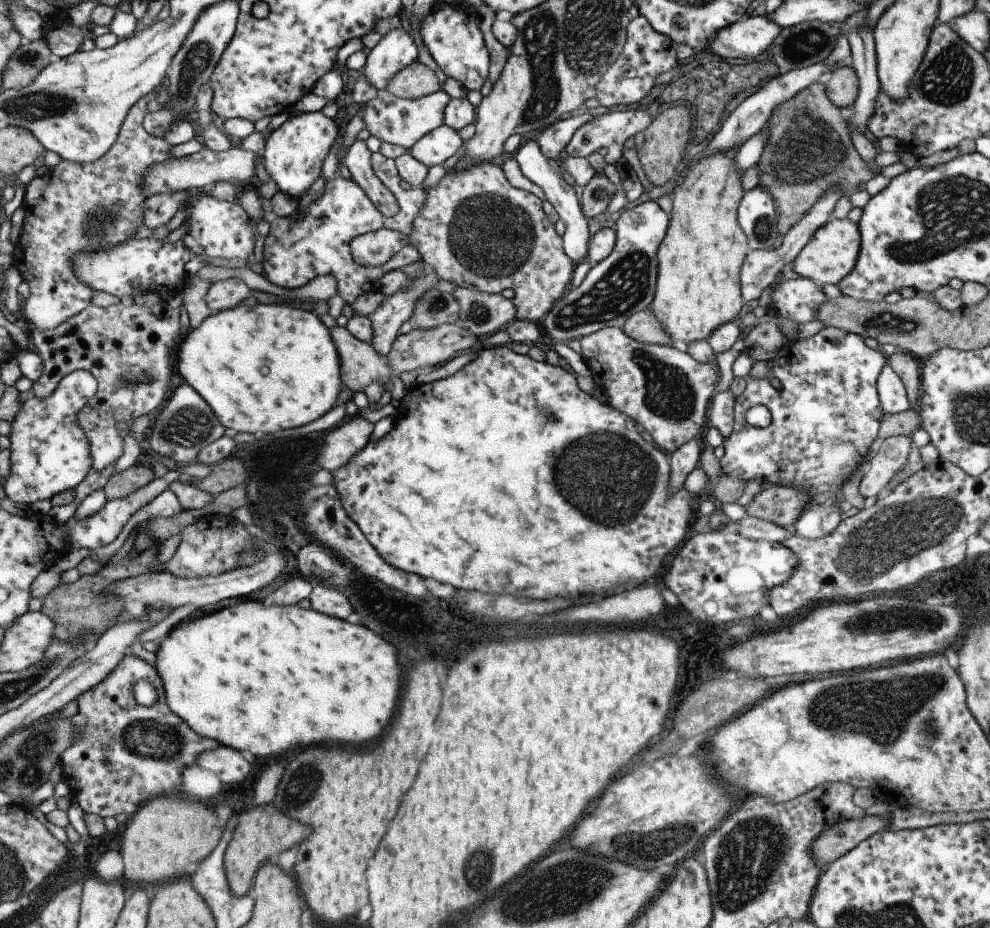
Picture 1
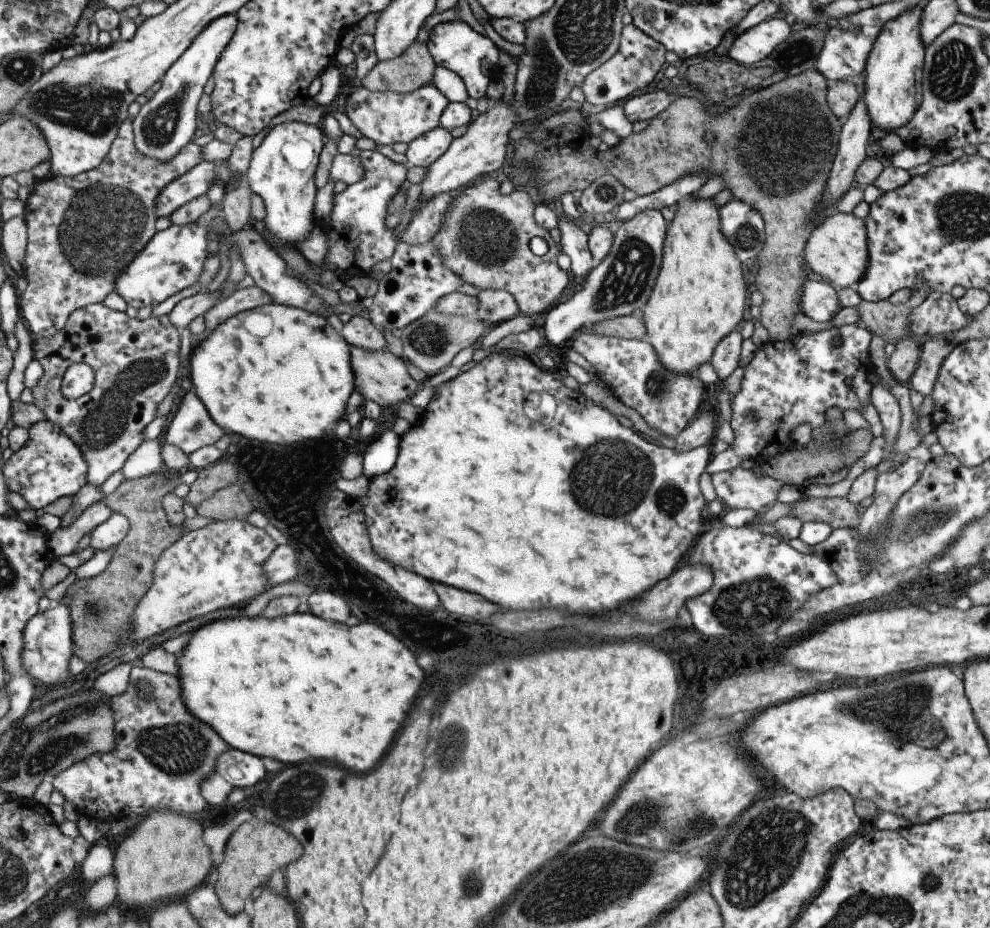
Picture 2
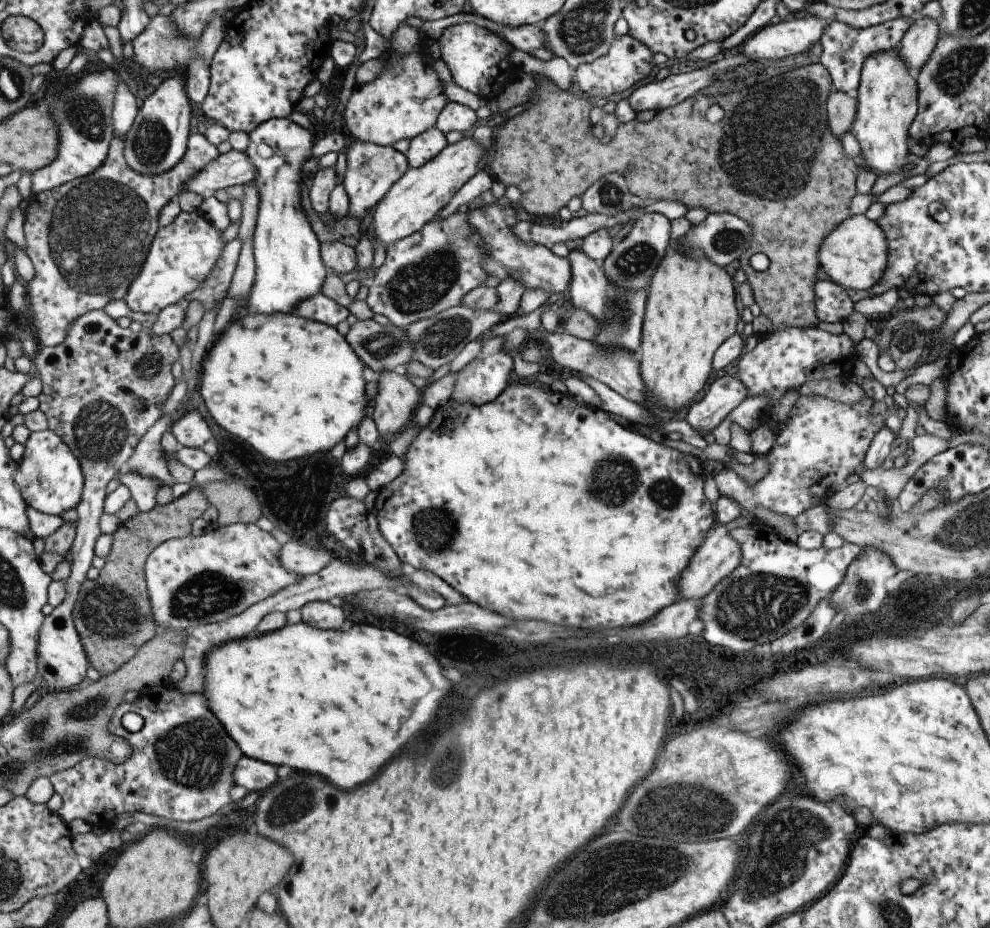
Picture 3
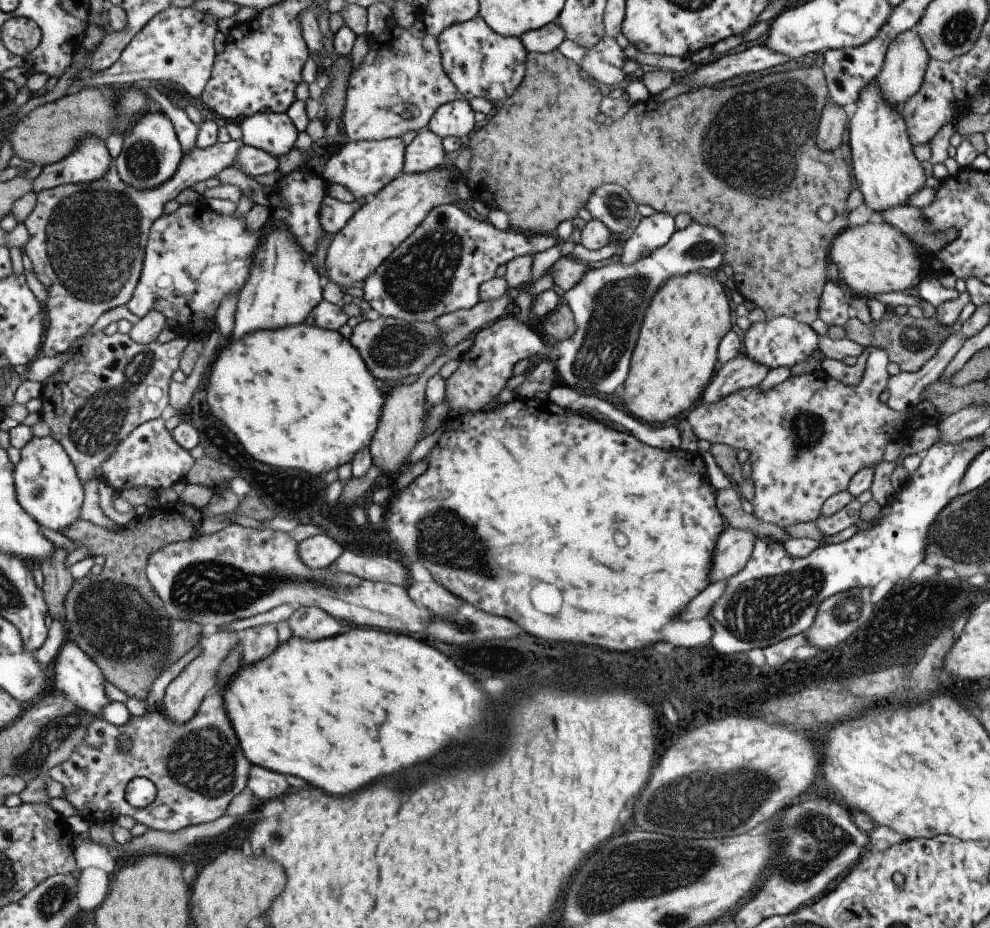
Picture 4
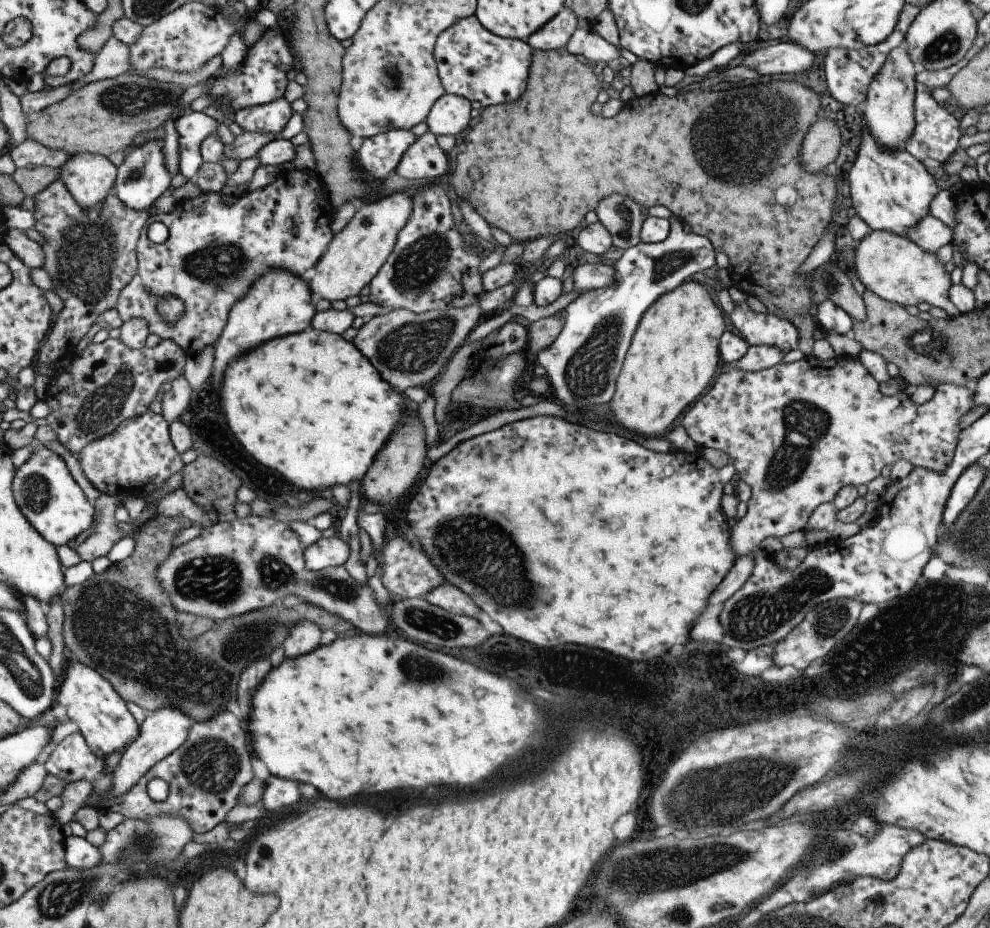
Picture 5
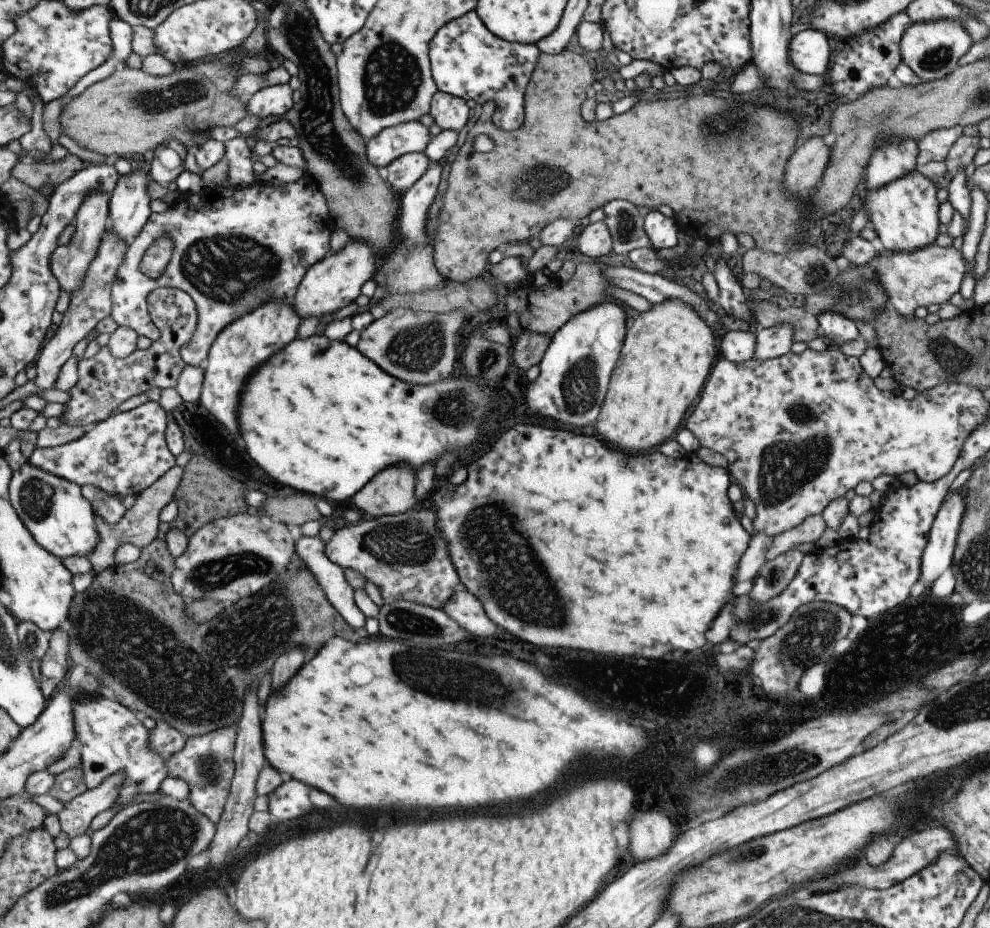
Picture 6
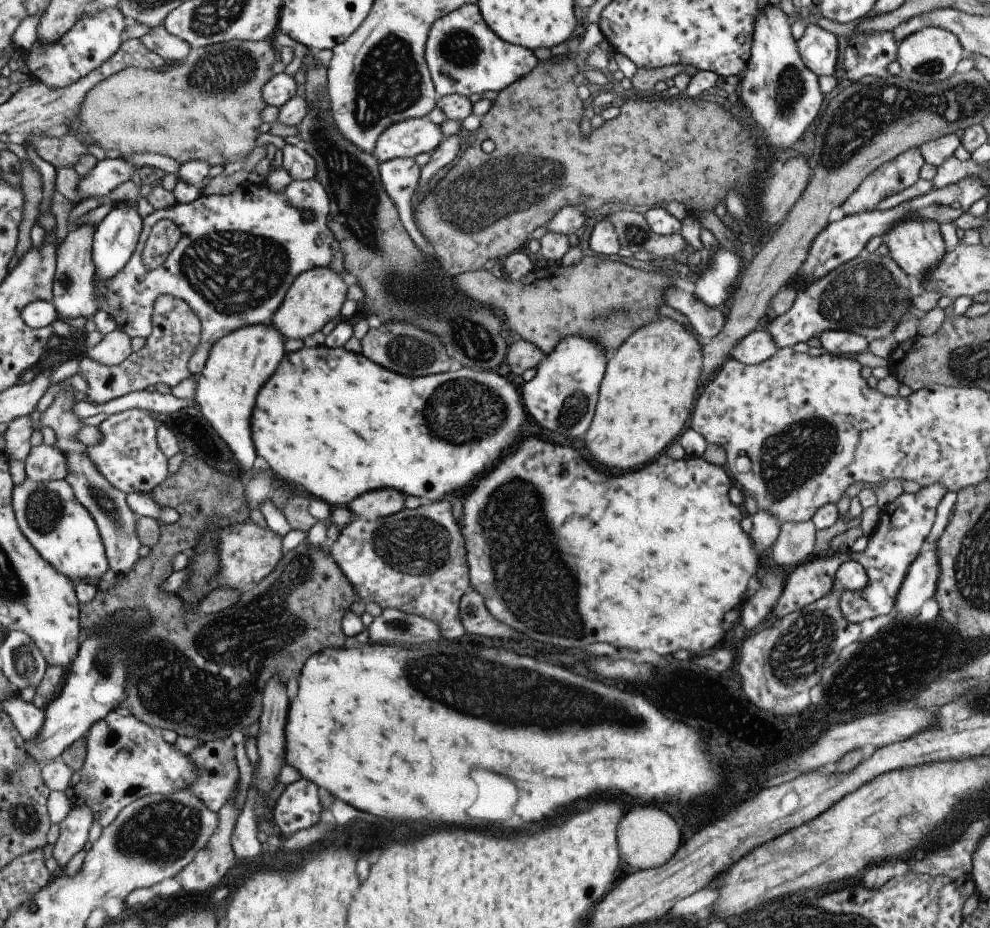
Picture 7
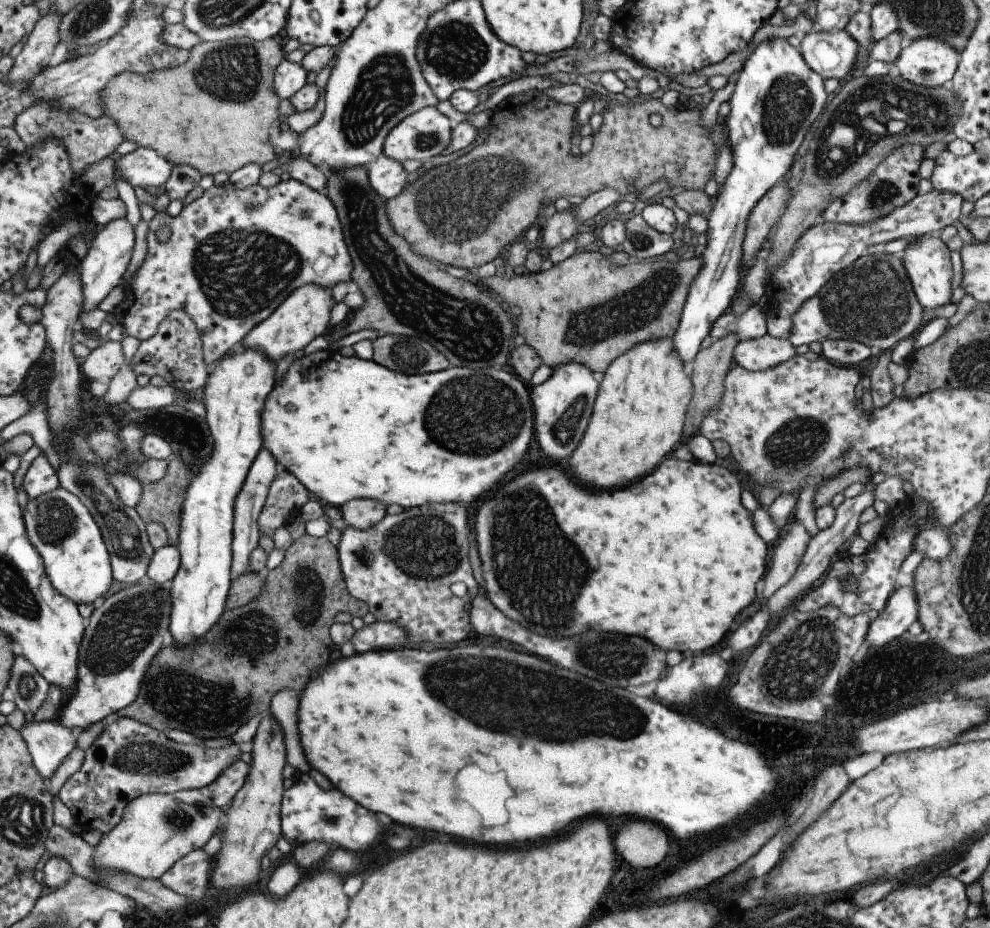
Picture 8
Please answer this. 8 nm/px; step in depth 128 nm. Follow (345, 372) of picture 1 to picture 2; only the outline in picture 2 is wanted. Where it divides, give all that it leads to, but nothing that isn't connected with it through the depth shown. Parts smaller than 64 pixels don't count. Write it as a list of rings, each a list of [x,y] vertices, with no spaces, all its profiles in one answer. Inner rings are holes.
[[[350,345],[350,366],[354,370],[354,388],[364,401],[374,400],[382,412],[393,412],[401,401],[409,401],[421,388],[406,370],[405,362],[387,350],[364,350]]]

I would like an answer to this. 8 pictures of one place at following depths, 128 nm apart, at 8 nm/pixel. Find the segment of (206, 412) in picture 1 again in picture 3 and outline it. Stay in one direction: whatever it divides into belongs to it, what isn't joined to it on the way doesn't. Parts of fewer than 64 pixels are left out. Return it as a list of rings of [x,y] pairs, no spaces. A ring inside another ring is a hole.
[[[198,409],[184,412],[171,424],[170,432],[186,448],[201,449],[212,438],[211,428]]]

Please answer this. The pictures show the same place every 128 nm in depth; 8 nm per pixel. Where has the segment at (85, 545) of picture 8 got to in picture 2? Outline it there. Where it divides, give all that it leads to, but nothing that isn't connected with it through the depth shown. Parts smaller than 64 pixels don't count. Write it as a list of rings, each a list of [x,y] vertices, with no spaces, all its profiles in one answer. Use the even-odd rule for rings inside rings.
[[[42,418],[28,428],[26,444],[13,452],[2,468],[8,490],[22,496],[36,510],[52,504],[58,498],[74,497],[86,484],[87,472],[88,464],[78,444],[72,442],[70,436],[66,436],[60,426],[48,418]]]

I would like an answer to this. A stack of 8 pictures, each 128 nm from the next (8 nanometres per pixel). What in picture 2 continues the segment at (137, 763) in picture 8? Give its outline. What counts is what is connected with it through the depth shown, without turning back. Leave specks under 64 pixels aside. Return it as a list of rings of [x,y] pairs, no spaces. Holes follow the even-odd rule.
[[[94,303],[75,310],[56,336],[34,337],[34,359],[40,362],[44,374],[31,390],[33,403],[44,412],[50,422],[60,426],[60,430],[78,444],[88,464],[87,482],[90,486],[102,486],[114,472],[124,466],[130,455],[141,445],[144,428],[156,418],[158,406],[185,371],[180,360],[180,331],[172,326],[169,314],[139,320],[130,318],[125,312],[112,310],[102,303]],[[76,363],[86,363],[93,368],[96,382],[94,388],[82,398],[68,400],[62,396],[61,382],[66,370]],[[58,602],[42,613],[36,613],[22,632],[22,666],[34,678],[42,680],[44,684],[64,685],[74,677],[70,676],[68,662],[74,655],[74,637],[72,634],[72,620],[70,607],[66,602]]]

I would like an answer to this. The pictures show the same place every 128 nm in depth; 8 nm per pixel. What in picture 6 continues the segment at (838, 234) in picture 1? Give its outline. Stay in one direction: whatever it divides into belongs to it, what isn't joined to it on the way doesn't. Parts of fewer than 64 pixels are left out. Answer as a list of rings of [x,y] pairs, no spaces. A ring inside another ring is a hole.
[[[936,243],[920,250],[910,252],[889,252],[890,257],[878,251],[872,261],[874,270],[878,272],[878,282],[882,290],[888,294],[891,306],[906,319],[913,318],[914,310],[918,306],[930,304],[942,305],[949,302],[950,298],[959,292],[962,286],[962,277],[968,272],[968,264],[962,258],[962,251],[958,248],[943,248]]]

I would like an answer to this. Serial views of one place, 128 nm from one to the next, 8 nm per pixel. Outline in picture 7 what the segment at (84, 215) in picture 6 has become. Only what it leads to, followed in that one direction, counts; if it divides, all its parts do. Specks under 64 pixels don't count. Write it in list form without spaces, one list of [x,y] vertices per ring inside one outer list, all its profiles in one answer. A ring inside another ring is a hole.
[[[75,226],[76,229],[69,231],[60,245],[57,246],[57,257],[52,287],[53,297],[50,301],[56,308],[57,318],[90,318],[100,308],[100,298],[94,290],[95,274],[94,262],[92,262],[92,245],[96,226]]]

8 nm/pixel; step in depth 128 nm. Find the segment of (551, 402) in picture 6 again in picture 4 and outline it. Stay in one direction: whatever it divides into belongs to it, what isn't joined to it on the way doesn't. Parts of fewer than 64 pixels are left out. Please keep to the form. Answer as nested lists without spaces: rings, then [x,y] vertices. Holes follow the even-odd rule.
[[[692,222],[684,229],[675,230],[666,246],[654,250],[648,256],[639,257],[634,264],[614,262],[599,268],[591,264],[584,278],[563,296],[577,325],[576,334],[572,338],[548,346],[529,324],[518,322],[513,312],[508,312],[474,335],[473,345],[462,355],[459,367],[445,379],[446,394],[443,402],[449,410],[457,412],[460,409],[472,412],[486,410],[488,406],[494,405],[494,398],[506,388],[508,380],[513,376],[514,365],[536,354],[552,360],[564,385],[574,388],[578,394],[614,398],[614,394],[621,394],[623,390],[630,366],[630,354],[656,290],[668,278],[697,272],[700,268],[718,270],[724,261],[725,246],[726,238],[718,228]]]

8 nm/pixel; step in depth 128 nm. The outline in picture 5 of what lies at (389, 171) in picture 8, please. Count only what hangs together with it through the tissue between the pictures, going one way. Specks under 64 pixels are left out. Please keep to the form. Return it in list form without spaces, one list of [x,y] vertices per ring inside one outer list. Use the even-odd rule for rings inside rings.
[[[428,131],[416,138],[416,142],[402,155],[395,174],[408,178],[408,180],[424,180],[424,178],[438,179],[445,178],[448,174],[448,154],[440,148],[437,136]]]

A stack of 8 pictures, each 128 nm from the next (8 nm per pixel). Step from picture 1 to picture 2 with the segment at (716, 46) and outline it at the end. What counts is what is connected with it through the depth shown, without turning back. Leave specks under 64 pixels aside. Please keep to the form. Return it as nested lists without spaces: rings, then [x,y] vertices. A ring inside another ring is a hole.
[[[780,14],[777,18],[763,20],[738,34],[725,51],[741,65],[756,64],[758,60],[770,56],[774,48],[788,38],[790,32],[791,21]]]

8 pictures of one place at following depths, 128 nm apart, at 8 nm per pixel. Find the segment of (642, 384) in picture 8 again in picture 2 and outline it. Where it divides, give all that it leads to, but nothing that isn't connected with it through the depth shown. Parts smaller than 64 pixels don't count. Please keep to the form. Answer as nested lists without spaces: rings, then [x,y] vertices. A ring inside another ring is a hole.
[[[688,194],[676,205],[672,222],[668,223],[666,240],[663,246],[663,260],[652,294],[643,310],[646,324],[645,340],[654,346],[658,360],[674,374],[692,376],[702,364],[711,360],[718,342],[737,328],[744,316],[746,306],[745,265],[736,258],[734,244],[720,232],[720,210],[714,196],[710,198],[693,197]]]

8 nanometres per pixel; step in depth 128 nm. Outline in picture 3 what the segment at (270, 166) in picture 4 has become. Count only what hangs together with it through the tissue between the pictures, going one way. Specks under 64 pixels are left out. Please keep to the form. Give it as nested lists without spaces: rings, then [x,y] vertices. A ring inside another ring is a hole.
[[[232,149],[226,154],[219,155],[184,186],[180,186],[179,192],[194,192],[204,197],[236,184],[248,184],[255,176],[254,164],[250,162],[246,153]]]

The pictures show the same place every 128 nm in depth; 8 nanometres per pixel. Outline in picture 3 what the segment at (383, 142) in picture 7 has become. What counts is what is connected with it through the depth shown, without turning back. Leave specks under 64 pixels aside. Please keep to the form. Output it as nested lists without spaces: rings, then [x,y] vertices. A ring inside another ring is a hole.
[[[351,140],[348,146],[343,150],[348,158],[346,172],[341,184],[348,194],[350,218],[358,220],[360,234],[367,236],[369,234],[369,212],[374,208],[388,192],[390,188],[404,176],[404,173],[410,168],[408,159],[404,153],[401,153],[392,146],[380,146],[365,141]]]

